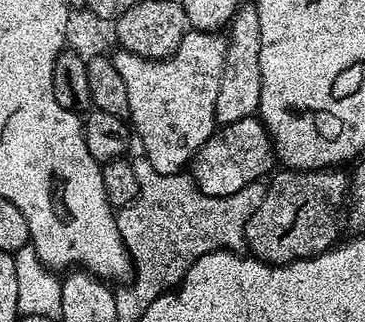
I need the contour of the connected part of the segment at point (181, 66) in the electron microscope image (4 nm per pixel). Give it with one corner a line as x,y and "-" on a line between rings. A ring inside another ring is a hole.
189,29
182,44
178,44
178,48
168,58
143,58
121,49
111,55
114,68
118,68
118,76
122,76
122,84
126,84
130,125
138,142
144,145
143,157
148,158
158,172
181,173
195,158
202,144
206,144
212,131
217,129
214,103
218,101
218,84
222,80
227,47
228,39
223,33

